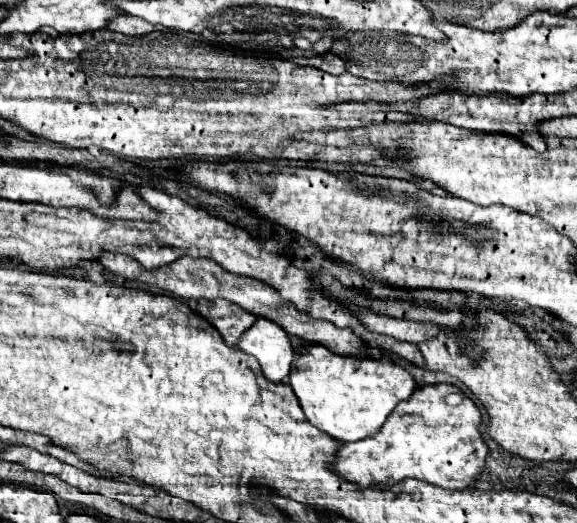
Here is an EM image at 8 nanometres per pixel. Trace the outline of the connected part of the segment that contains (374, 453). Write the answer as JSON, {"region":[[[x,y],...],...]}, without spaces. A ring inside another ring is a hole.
{"region":[[[449,383],[425,385],[419,387],[409,401],[397,405],[397,409],[389,415],[389,421],[385,421],[377,437],[367,437],[365,441],[349,445],[343,443],[333,469],[347,481],[357,483],[361,487],[387,487],[407,477],[413,477],[451,491],[473,489],[479,475],[485,469],[485,461],[489,455],[489,447],[479,429],[481,429],[481,413],[477,405],[463,391],[459,391],[459,387]]]}

